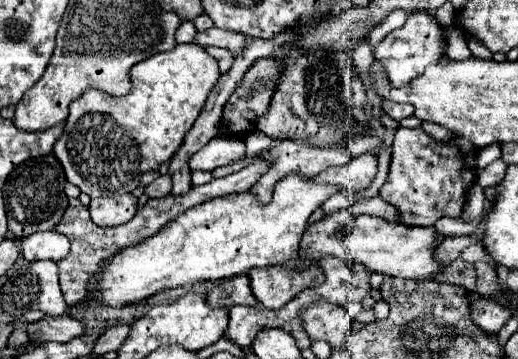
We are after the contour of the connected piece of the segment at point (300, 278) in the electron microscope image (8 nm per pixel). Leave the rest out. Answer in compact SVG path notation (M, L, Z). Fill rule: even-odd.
M318 266L308 270L286 270L286 268L254 268L248 272L250 286L258 302L268 310L282 308L288 300L306 288L314 288L324 282L324 272Z

